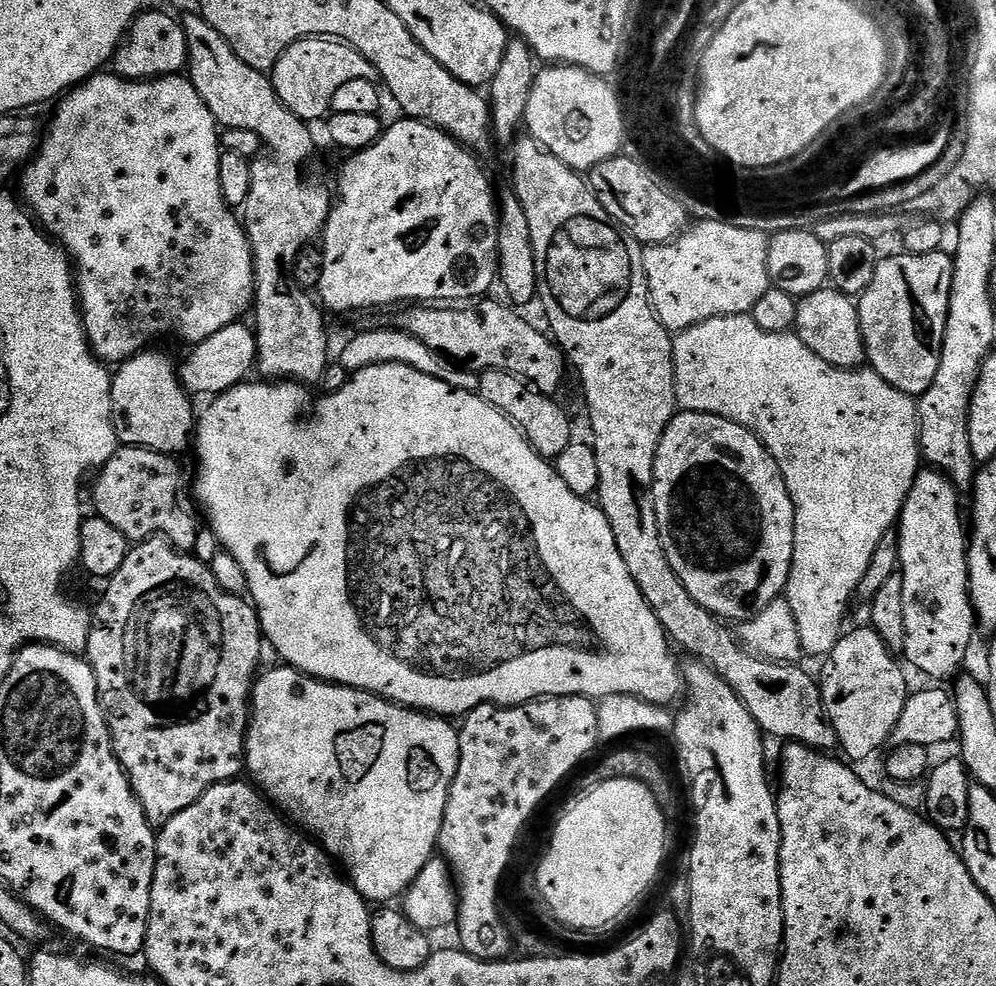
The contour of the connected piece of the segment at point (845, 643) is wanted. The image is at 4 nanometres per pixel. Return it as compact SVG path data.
M864 626L854 629L853 632L845 631L834 650L823 661L824 673L819 673L818 676L820 693L824 699L826 714L836 731L839 751L844 751L843 755L849 761L870 759L883 744L887 745L891 741L894 726L898 726L898 718L908 701L910 687L908 688L908 680L900 669L901 661L896 661L892 656L895 656L893 649L888 648L886 642L882 642L880 635L871 626Z

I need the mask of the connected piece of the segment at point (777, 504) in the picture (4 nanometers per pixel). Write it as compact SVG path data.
M677 411L672 421L662 434L662 442L656 451L654 462L654 480L652 481L652 501L658 522L658 534L662 542L662 550L666 550L666 558L674 570L674 574L686 586L690 598L698 602L713 616L724 622L745 622L766 610L776 599L785 595L790 578L790 566L794 558L794 502L786 490L786 482L782 478L782 470L778 470L778 462L766 450L766 446L750 430L738 426L721 416L702 414L701 412Z

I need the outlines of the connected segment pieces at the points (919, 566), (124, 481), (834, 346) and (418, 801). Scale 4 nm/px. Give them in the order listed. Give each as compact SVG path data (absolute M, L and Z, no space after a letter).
M931 466L921 467L914 478L914 486L910 486L910 494L902 506L898 521L898 551L900 554L898 571L904 577L904 609L906 610L906 642L902 649L902 656L904 655L903 659L905 661L908 659L914 667L921 668L932 679L929 680L932 682L951 681L963 669L960 667L963 666L964 659L968 656L968 647L972 644L972 635L978 632L976 612L972 609L972 600L968 597L968 536L966 535L966 520L965 517L964 520L960 517L960 500L956 495L958 495L957 489L949 482L948 477L943 472L938 472Z
M131 446L117 447L116 453L105 462L104 467L95 473L96 485L92 488L92 500L96 503L95 515L100 516L110 526L122 530L129 542L163 538L177 552L191 553L200 540L200 524L196 521L198 504L190 491L190 484L184 481L184 468L176 456L167 456L149 448Z
M831 286L819 288L799 301L794 331L818 358L822 358L822 362L830 362L830 366L856 370L865 363L859 307L853 297L837 292Z
M279 666L280 668L272 668L268 673L261 675L259 679L252 685L252 694L250 697L250 719L248 722L248 737L244 743L244 762L246 765L247 775L250 777L251 783L255 785L257 789L293 825L299 826L309 837L315 838L322 845L325 852L329 856L335 858L342 865L344 863L343 871L346 873L347 879L358 890L358 894L364 897L369 902L375 902L375 900L384 900L380 902L392 902L392 899L403 897L404 893L408 891L408 887L418 878L420 871L427 866L428 861L433 859L434 853L437 851L440 843L440 831L442 830L442 822L444 821L444 815L446 814L446 802L448 801L448 795L450 794L450 786L454 782L456 777L456 771L458 770L458 762L460 761L460 734L455 727L451 728L449 721L442 716L434 716L426 712L417 712L414 708L405 708L402 704L394 704L389 701L383 700L381 696L377 696L374 692L363 692L357 688L344 688L341 684L329 684L326 680L316 680L313 676L306 675L305 672L299 672L297 668L290 668L287 666Z

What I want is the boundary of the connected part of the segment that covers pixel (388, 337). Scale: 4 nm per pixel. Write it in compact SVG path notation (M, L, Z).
M396 326L380 328L377 332L364 332L361 336L346 341L344 349L338 356L338 363L350 374L379 364L405 364L414 370L422 370L422 374L432 376L435 380L441 380L450 386L460 388L464 392L476 392L480 387L480 377L477 373L463 366L457 366L453 361L441 356L440 353L430 350L430 346L418 342L418 338L401 332Z

